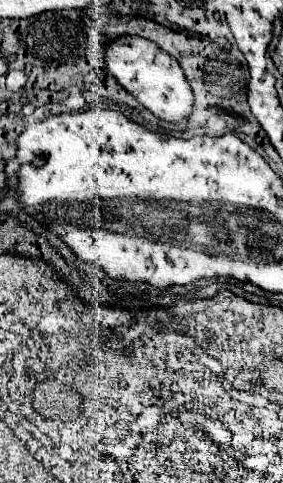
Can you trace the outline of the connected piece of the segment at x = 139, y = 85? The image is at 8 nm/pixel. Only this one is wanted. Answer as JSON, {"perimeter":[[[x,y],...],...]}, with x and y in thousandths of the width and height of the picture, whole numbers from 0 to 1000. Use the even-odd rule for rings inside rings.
{"perimeter":[[[424,77],[375,97],[375,130],[417,172],[558,246],[580,246],[594,255],[636,255],[678,238],[678,180],[664,176],[629,126],[580,110],[551,89],[502,77]]]}

